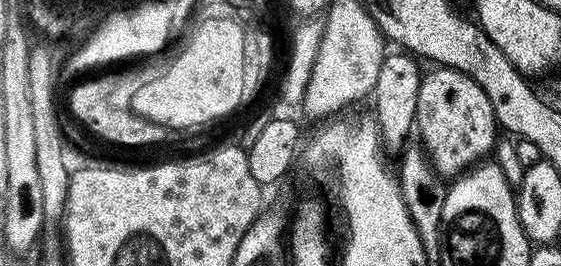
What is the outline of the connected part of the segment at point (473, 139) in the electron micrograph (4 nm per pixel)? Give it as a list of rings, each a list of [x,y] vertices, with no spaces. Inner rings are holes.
[[[448,66],[432,68],[420,79],[416,125],[428,161],[441,176],[459,176],[495,151],[498,127],[494,108],[482,100],[480,87]]]

